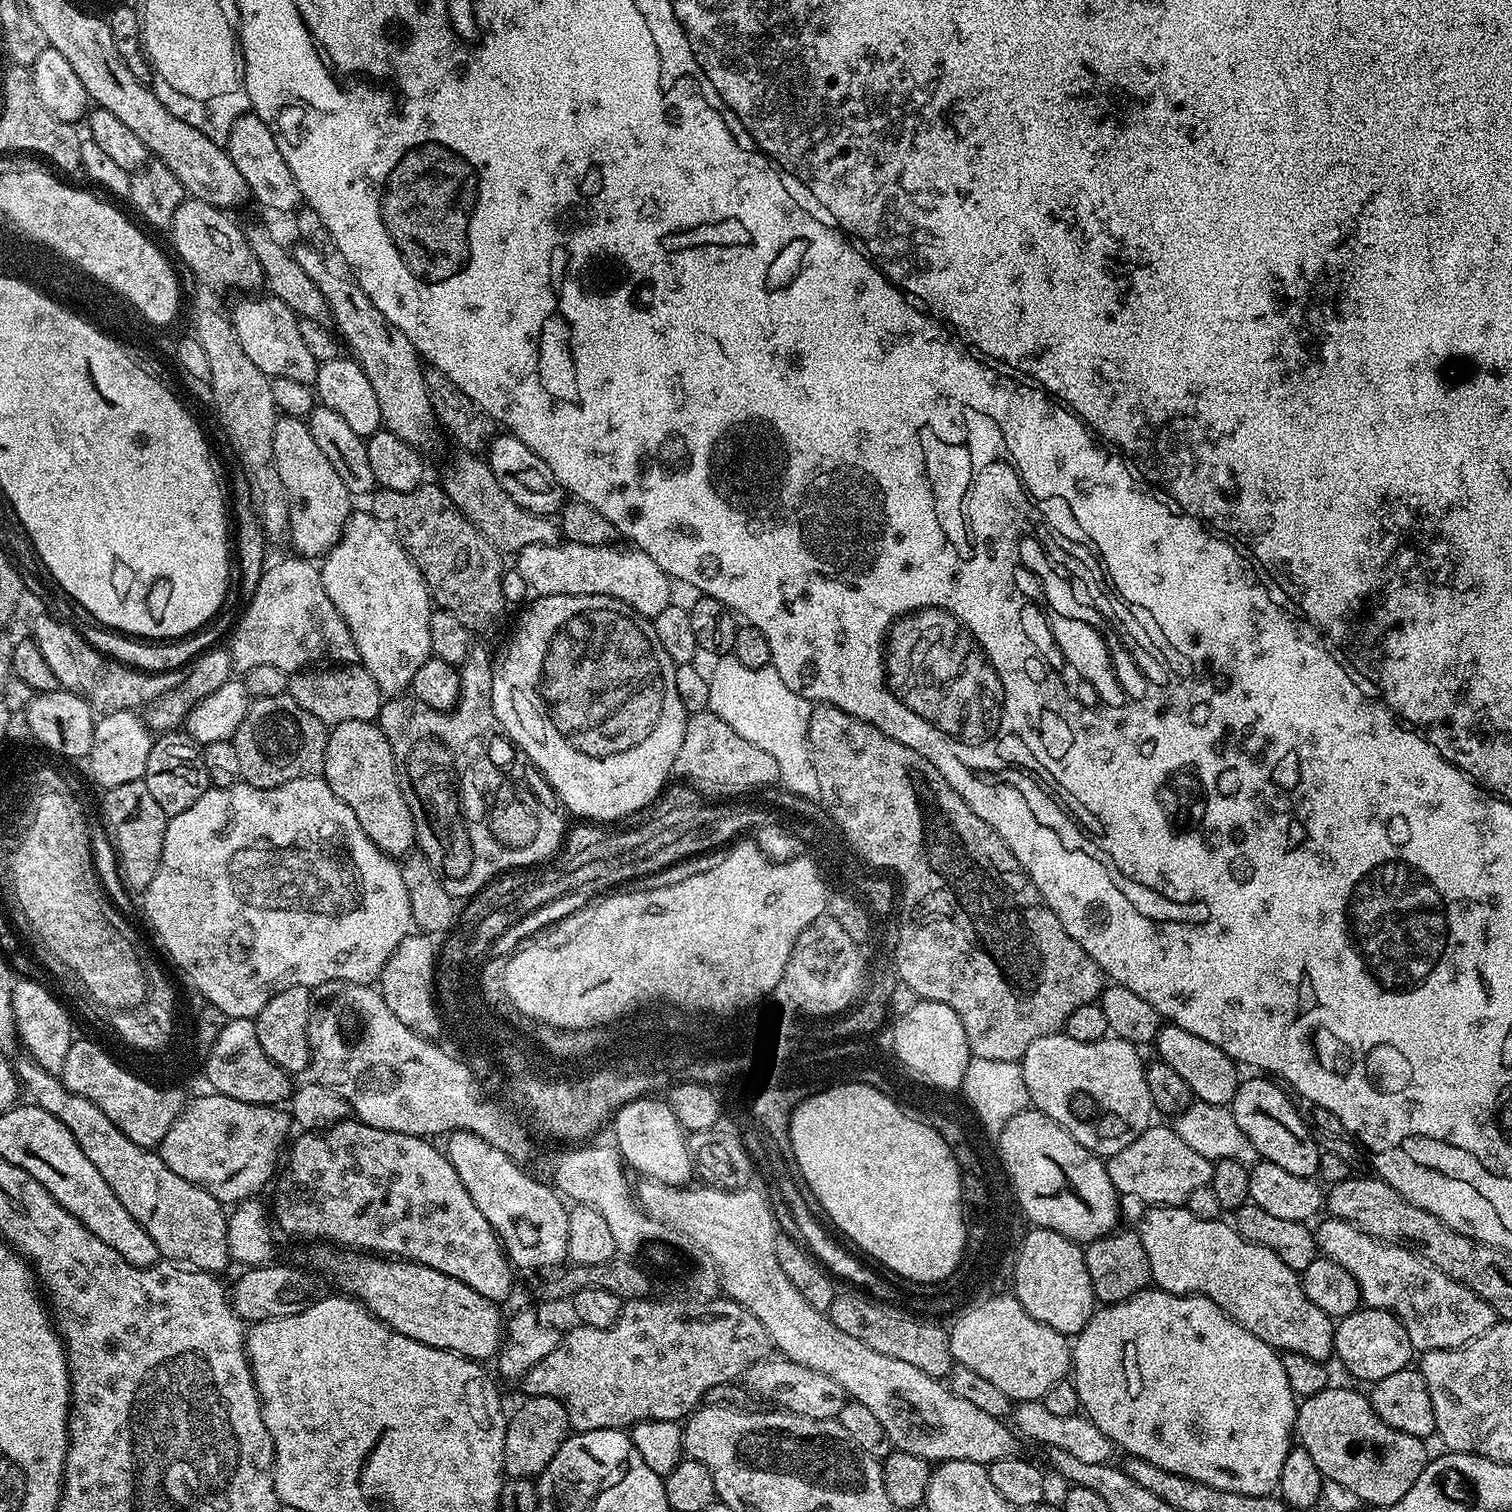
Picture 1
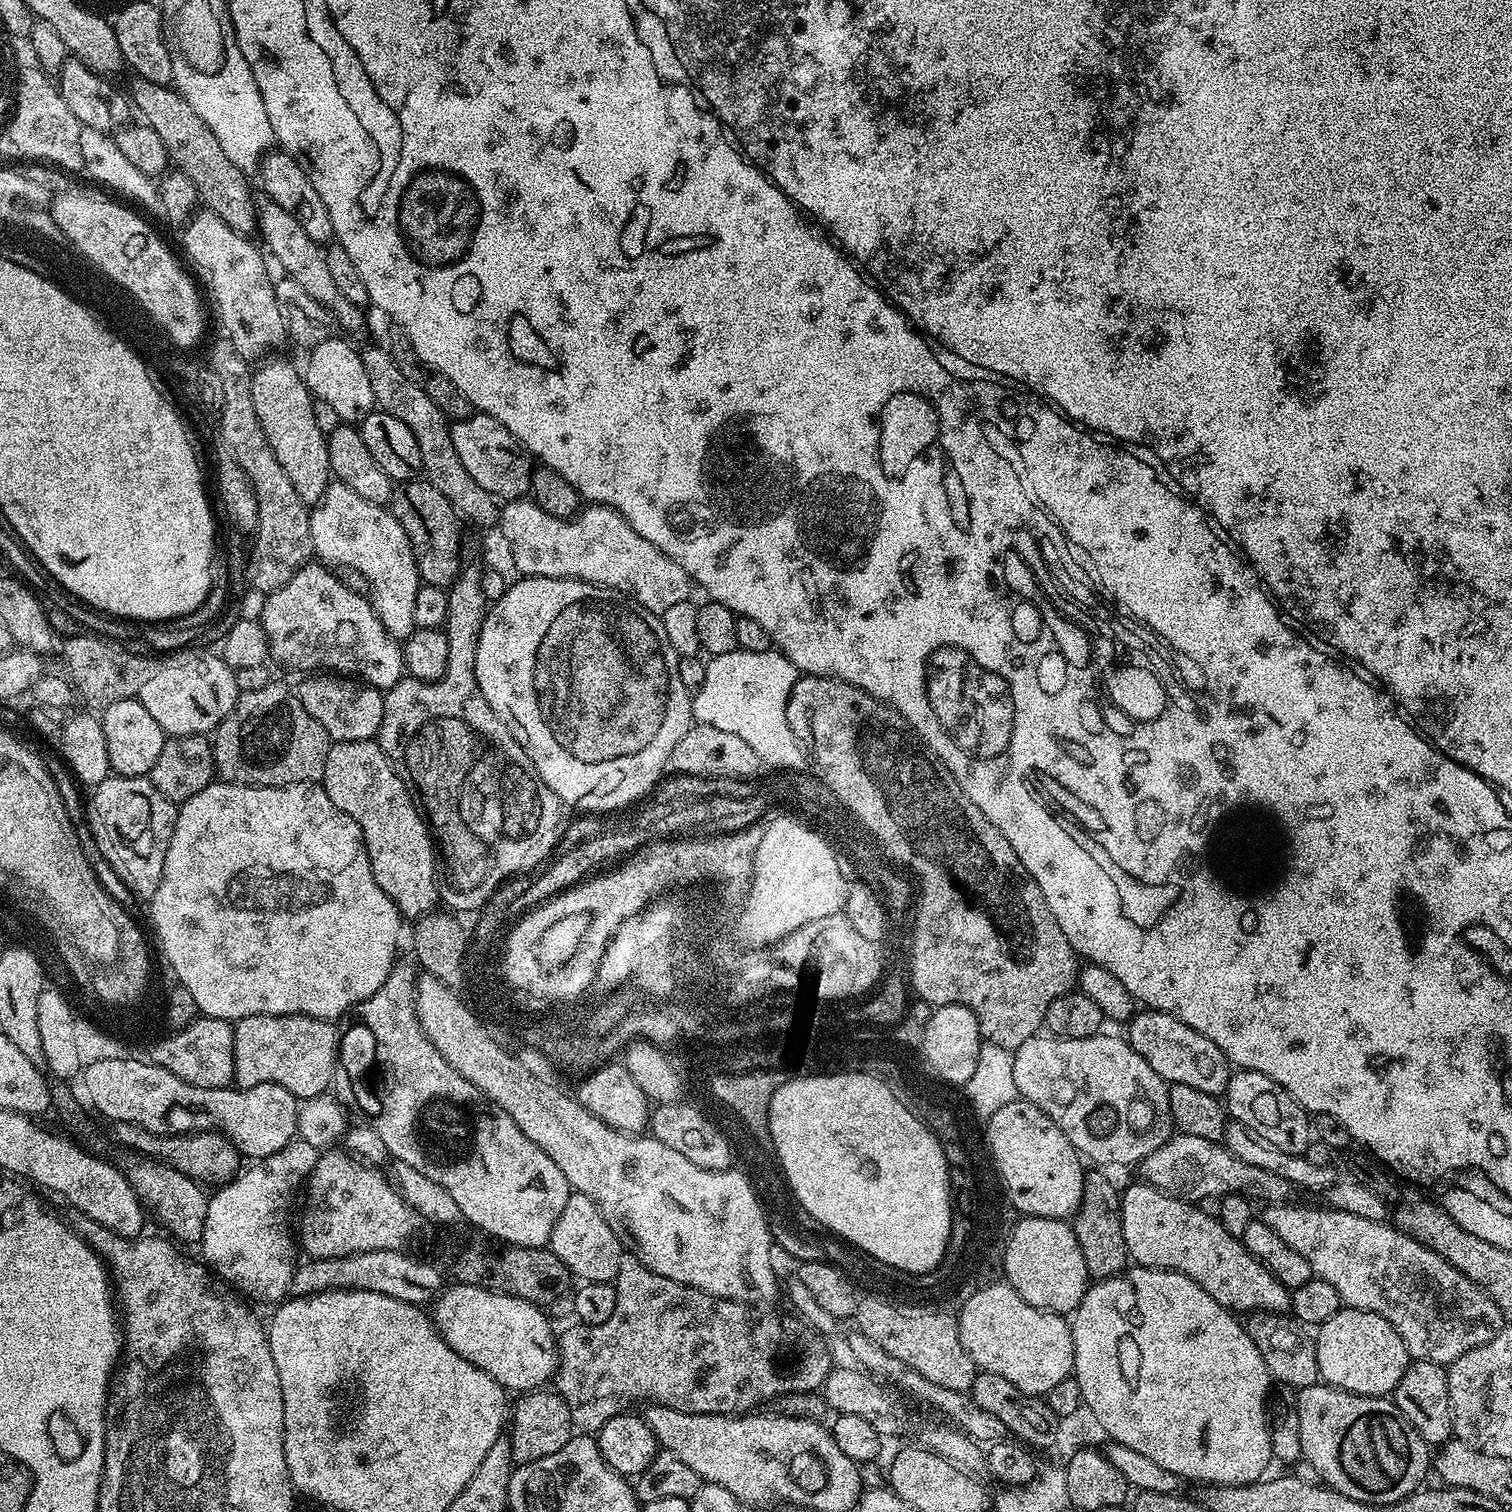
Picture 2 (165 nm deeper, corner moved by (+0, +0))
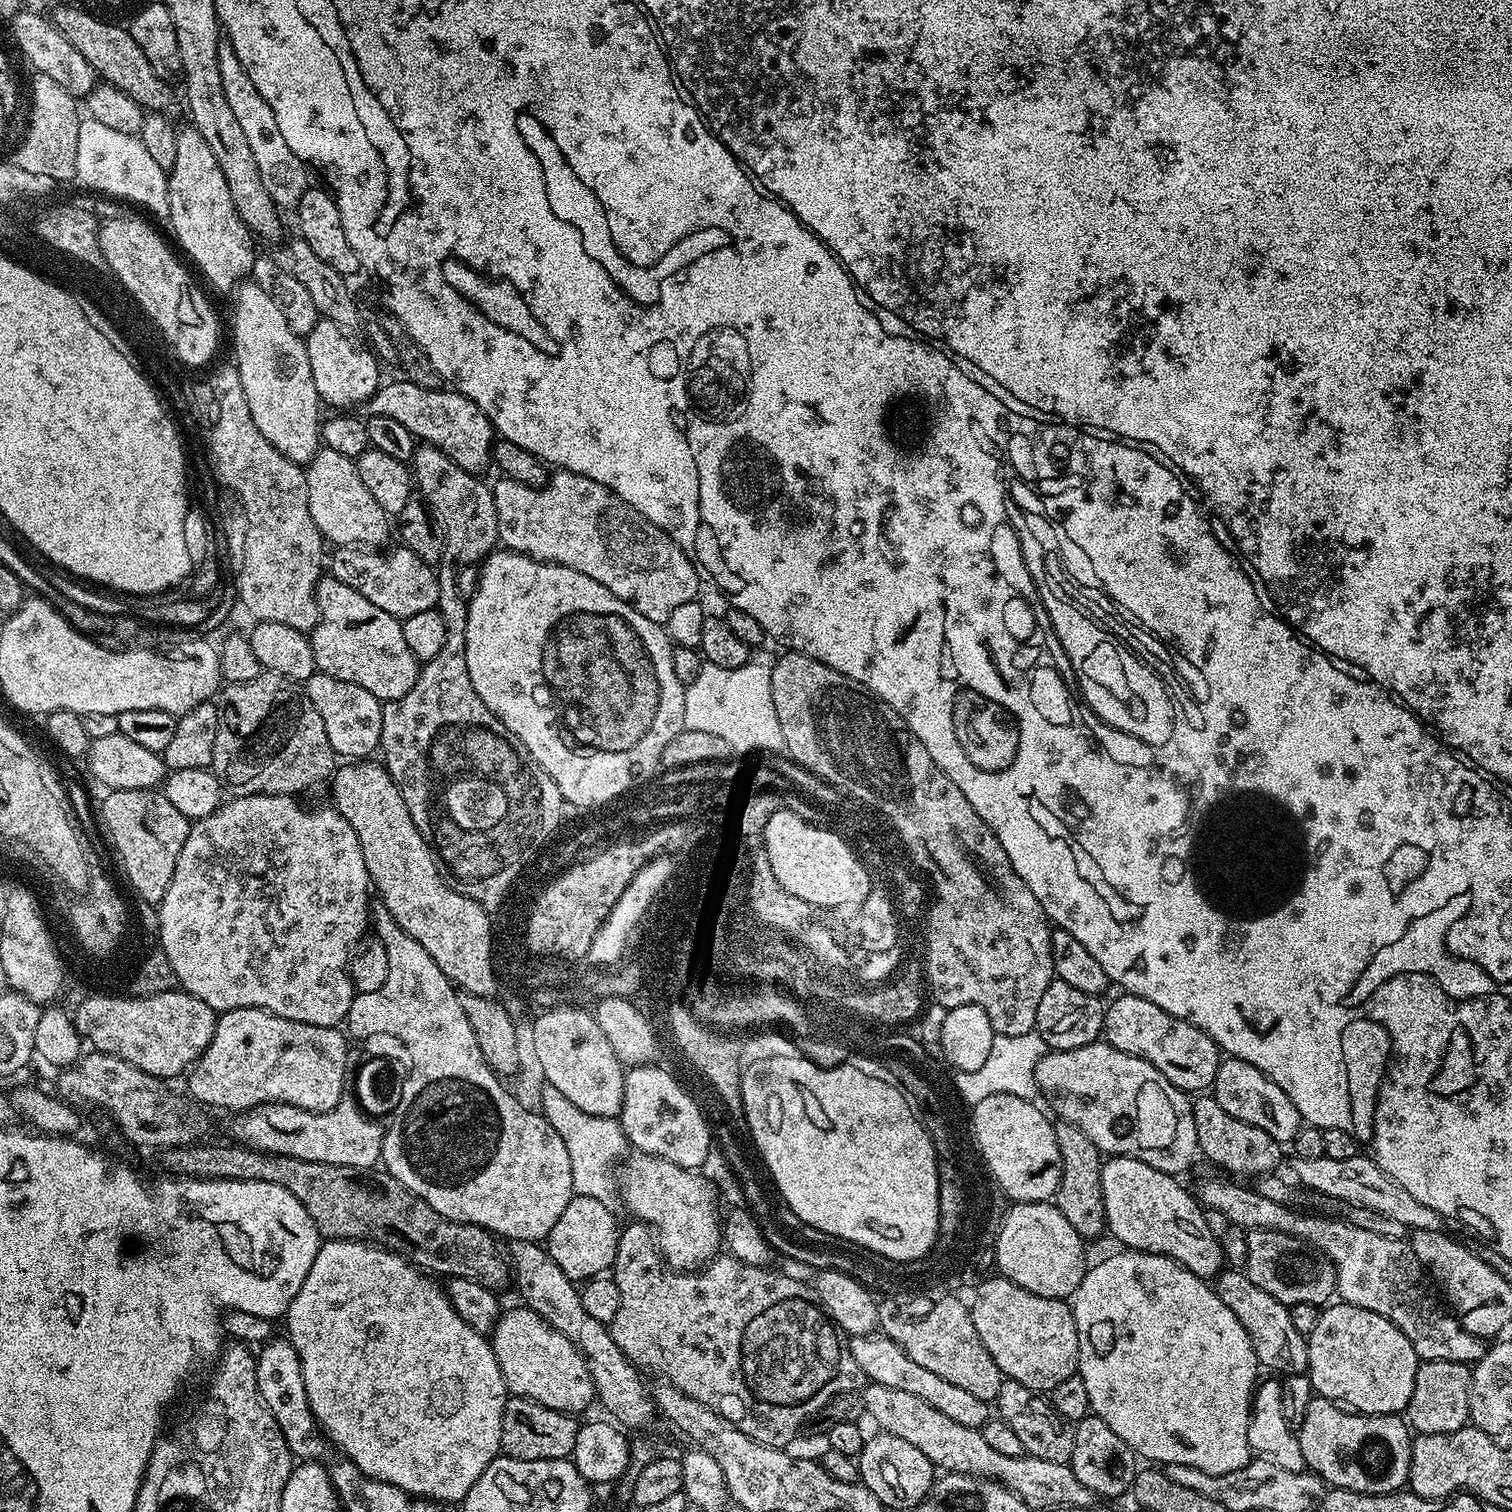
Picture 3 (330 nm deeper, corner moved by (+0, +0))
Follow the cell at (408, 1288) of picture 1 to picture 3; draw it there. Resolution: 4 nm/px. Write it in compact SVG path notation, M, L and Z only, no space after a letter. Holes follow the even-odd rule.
M527 1306L512 1308L503 1313L497 1320L495 1328L490 1333L490 1343L498 1358L498 1366L504 1375L504 1381L512 1396L524 1396L527 1400L538 1402L547 1408L559 1412L580 1414L583 1408L588 1408L596 1400L596 1387L590 1378L590 1370L584 1361L584 1355L554 1326L550 1326L543 1318Z

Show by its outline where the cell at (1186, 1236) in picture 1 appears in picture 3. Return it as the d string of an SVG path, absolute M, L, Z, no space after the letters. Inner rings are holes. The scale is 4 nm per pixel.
M1108 1156L1101 1163L1102 1198L1106 1206L1106 1228L1121 1240L1125 1249L1133 1252L1149 1252L1170 1258L1186 1270L1201 1278L1215 1278L1225 1267L1224 1251L1220 1249L1220 1237L1206 1226L1204 1208L1191 1191L1179 1184L1171 1172L1154 1170L1145 1160L1133 1156Z

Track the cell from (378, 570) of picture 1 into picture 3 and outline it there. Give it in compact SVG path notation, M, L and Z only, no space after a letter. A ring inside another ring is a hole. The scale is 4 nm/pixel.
M321 447L320 453L306 466L304 477L310 498L310 518L314 518L314 526L318 526L325 541L332 543L333 540L336 546L363 546L368 550L385 547L390 517L378 502L374 502L362 478L358 478L353 457Z

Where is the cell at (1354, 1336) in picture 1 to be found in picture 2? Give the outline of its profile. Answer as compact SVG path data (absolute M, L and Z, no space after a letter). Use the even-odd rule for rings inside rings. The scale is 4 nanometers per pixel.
M1341 1306L1334 1318L1326 1318L1326 1322L1315 1329L1314 1339L1320 1380L1359 1396L1387 1397L1395 1393L1410 1363L1398 1330L1394 1330L1386 1318L1366 1310Z

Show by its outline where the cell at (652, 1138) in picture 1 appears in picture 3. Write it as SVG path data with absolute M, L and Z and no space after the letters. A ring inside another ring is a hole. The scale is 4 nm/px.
M557 1006L541 1011L541 1016L532 1024L530 1039L536 1053L534 1064L540 1067L543 1079L562 1090L578 1110L595 1116L619 1117L624 1097L625 1065L620 1063L618 1054L606 1042L602 1026L598 1026L591 1011L583 1012L580 1006L570 1010Z

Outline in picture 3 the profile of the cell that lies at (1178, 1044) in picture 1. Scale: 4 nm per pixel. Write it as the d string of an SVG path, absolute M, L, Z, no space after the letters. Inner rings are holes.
M1120 994L1120 997L1113 1004L1109 1003L1105 1007L1102 1036L1110 1046L1150 1062L1171 1084L1178 1086L1183 1092L1189 1094L1200 1094L1211 1089L1222 1059L1220 1049L1216 1047L1214 1041L1205 1032L1198 1030L1182 1018L1174 1018L1174 1014L1166 1014L1166 1010L1158 1010L1158 1006L1154 1006L1154 1002L1146 1002L1146 998L1138 998L1127 994Z

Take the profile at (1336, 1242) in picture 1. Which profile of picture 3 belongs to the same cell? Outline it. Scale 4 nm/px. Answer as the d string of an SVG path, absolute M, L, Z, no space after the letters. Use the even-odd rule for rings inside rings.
M1220 1179L1224 1180L1204 1180L1197 1188L1194 1188L1194 1195L1204 1208L1218 1210L1228 1219L1229 1224L1237 1224L1242 1229L1274 1230L1282 1234L1290 1234L1294 1238L1304 1240L1318 1250L1322 1250L1322 1254L1326 1254L1326 1258L1330 1258L1336 1271L1336 1290L1339 1299L1346 1304L1362 1306L1362 1310L1374 1310L1374 1314L1382 1314L1382 1318L1394 1322L1394 1326L1398 1326L1398 1330L1402 1330L1402 1334L1406 1334L1406 1338L1410 1338L1410 1346L1414 1346L1416 1355L1420 1357L1421 1361L1462 1362L1471 1366L1484 1357L1485 1341L1474 1333L1467 1332L1455 1315L1445 1307L1441 1297L1434 1291L1428 1273L1418 1262L1408 1240L1382 1238L1382 1234L1373 1234L1370 1230L1362 1230L1362 1226L1347 1224L1345 1220L1331 1218L1326 1214L1320 1214L1324 1216L1307 1216L1304 1212L1295 1212L1295 1207L1265 1198L1264 1195L1256 1192L1255 1187L1243 1188L1240 1185L1243 1183L1237 1182L1235 1179Z

